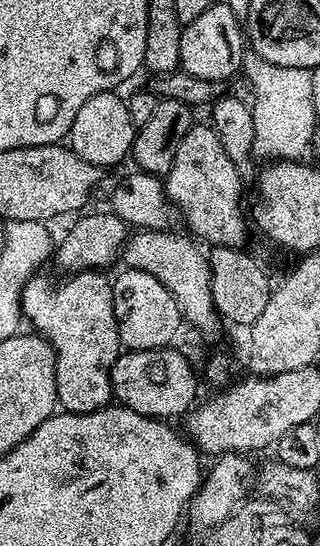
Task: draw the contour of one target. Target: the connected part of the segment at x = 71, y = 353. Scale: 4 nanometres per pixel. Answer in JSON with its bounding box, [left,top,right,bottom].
[20,270,122,414]

